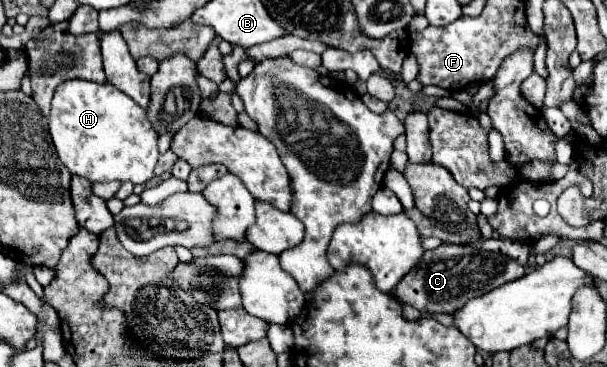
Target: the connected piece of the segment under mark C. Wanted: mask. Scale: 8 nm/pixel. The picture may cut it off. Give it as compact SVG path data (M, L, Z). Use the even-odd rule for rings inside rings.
M442 244L436 250L424 252L424 258L416 266L416 270L412 270L412 274L406 274L402 282L396 286L394 296L402 304L414 306L420 312L452 314L452 310L458 310L460 306L464 306L464 302L480 294L486 294L488 290L494 290L506 282L522 278L524 274L526 274L526 266L518 264L516 260L504 254L470 248L470 246Z

